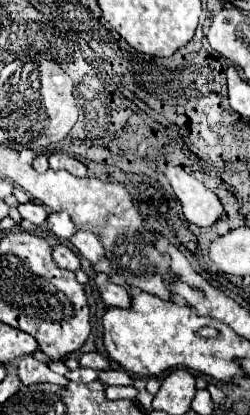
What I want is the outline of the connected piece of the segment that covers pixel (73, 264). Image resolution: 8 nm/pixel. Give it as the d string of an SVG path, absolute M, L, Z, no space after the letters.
M57 244L53 246L53 260L67 270L77 270L79 268L79 258L69 250L69 246L65 244Z

